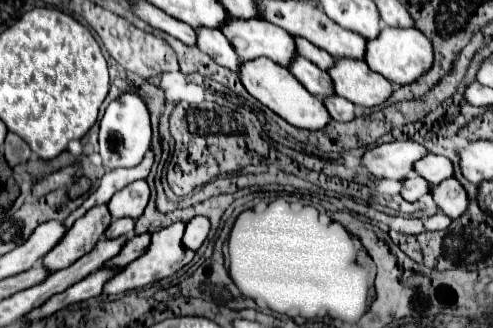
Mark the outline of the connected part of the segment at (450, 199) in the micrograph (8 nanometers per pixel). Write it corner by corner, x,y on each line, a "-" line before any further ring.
448,178
446,182
440,182
438,186
432,186
430,194
432,194
432,198
438,206
438,212
442,212
450,218
458,218
460,214
464,214
464,210
468,206
466,192
460,186
460,182
454,180
454,178

